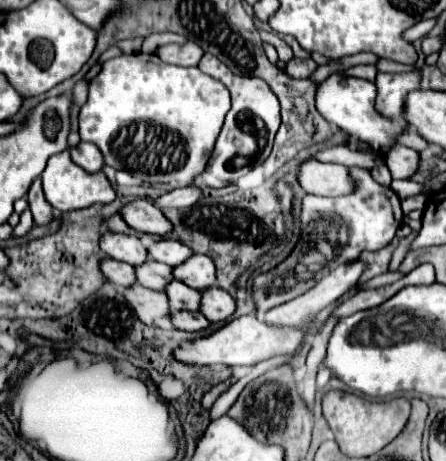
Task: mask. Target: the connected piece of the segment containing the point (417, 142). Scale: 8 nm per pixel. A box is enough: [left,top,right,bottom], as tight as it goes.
[400,129,428,153]

